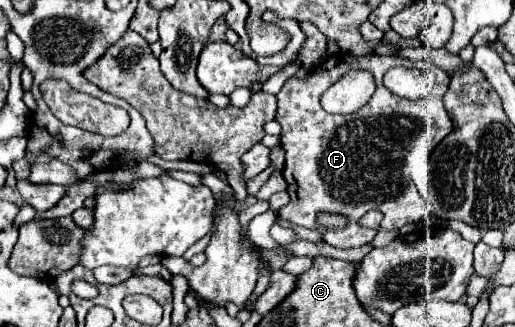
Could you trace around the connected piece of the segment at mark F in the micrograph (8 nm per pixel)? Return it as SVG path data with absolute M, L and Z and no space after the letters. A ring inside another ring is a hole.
M333 54L329 56L325 62L321 62L313 72L309 72L305 78L287 78L287 82L283 84L281 92L277 94L277 114L275 120L281 124L281 146L287 152L287 164L283 168L285 180L287 180L287 192L289 192L289 202L277 210L277 216L283 220L289 220L295 226L305 226L305 228L313 228L313 230L321 230L325 236L325 242L335 246L335 248L353 248L353 246L363 246L369 244L375 238L375 230L369 228L361 228L357 224L357 220L367 214L369 210L379 210L383 212L383 220L381 220L381 228L383 230L397 230L405 224L411 222L419 222L423 220L427 214L431 214L429 202L421 196L421 200L415 200L415 192L419 194L417 186L415 186L415 174L417 170L421 170L421 166L427 166L427 160L431 156L431 152L435 150L435 146L451 132L451 118L443 106L443 94L449 88L451 78L447 76L445 70L427 64L427 62L415 62L415 60L407 60L407 58L399 58L399 56L377 56L377 54L367 54L367 56L353 56L353 54ZM393 66L413 66L413 68L433 68L437 70L437 82L435 82L435 92L433 98L423 98L423 100L407 100L401 98L397 94L391 94L385 86L383 86L383 76L387 70L391 70ZM349 70L369 70L375 76L375 84L377 90L371 96L369 104L361 106L357 112L347 114L347 116L339 116L339 114L329 114L321 108L319 98L321 94L335 84L345 72ZM319 212L331 212L331 214L339 214L345 216L349 222L345 228L341 230L327 230L321 228L317 224L317 214Z

